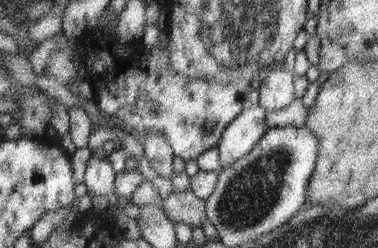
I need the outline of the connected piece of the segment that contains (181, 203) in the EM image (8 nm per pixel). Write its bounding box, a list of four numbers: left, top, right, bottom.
[163,190,206,226]

